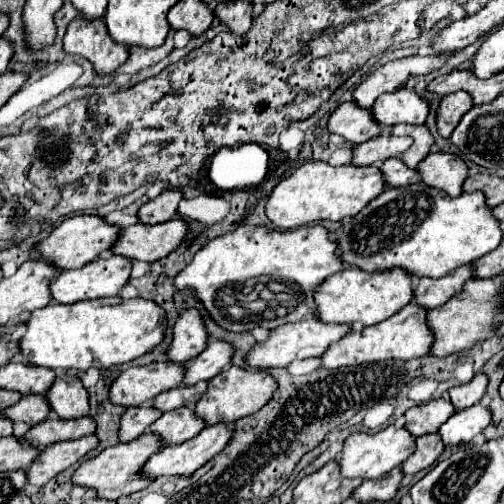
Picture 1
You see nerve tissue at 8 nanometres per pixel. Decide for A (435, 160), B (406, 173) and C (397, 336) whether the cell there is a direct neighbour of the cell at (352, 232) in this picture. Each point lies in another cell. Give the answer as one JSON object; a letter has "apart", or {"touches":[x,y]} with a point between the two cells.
{"A":{"touches":[440,190]},"B":{"touches":[403,186]},"C":"apart"}

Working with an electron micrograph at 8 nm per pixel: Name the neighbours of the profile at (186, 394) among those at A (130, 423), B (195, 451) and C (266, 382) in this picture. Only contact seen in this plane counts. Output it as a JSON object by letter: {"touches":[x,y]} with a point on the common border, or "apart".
{"A":{"touches":[155,408]},"B":"apart","C":{"touches":[202,394]}}

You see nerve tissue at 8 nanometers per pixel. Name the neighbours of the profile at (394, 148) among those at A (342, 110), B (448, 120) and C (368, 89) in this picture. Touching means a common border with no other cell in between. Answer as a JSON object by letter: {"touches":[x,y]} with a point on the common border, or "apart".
{"A":{"touches":[370,138]},"B":"apart","C":"apart"}

